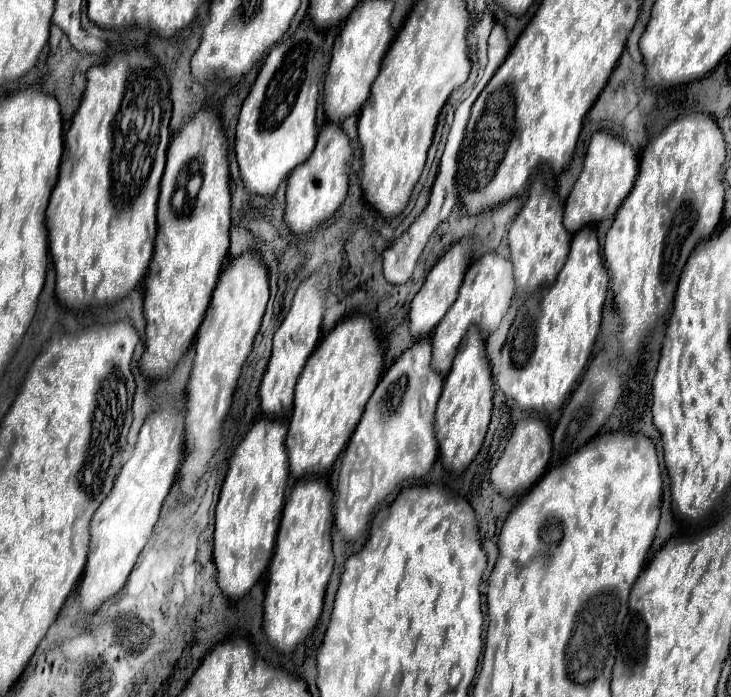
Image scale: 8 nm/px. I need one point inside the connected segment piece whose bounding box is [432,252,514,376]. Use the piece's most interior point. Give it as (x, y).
(485, 294)

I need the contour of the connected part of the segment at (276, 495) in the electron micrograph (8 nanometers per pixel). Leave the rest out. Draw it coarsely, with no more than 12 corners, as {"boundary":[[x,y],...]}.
{"boundary":[[258,420],[216,506],[218,586],[244,598],[284,508],[288,426]]}

